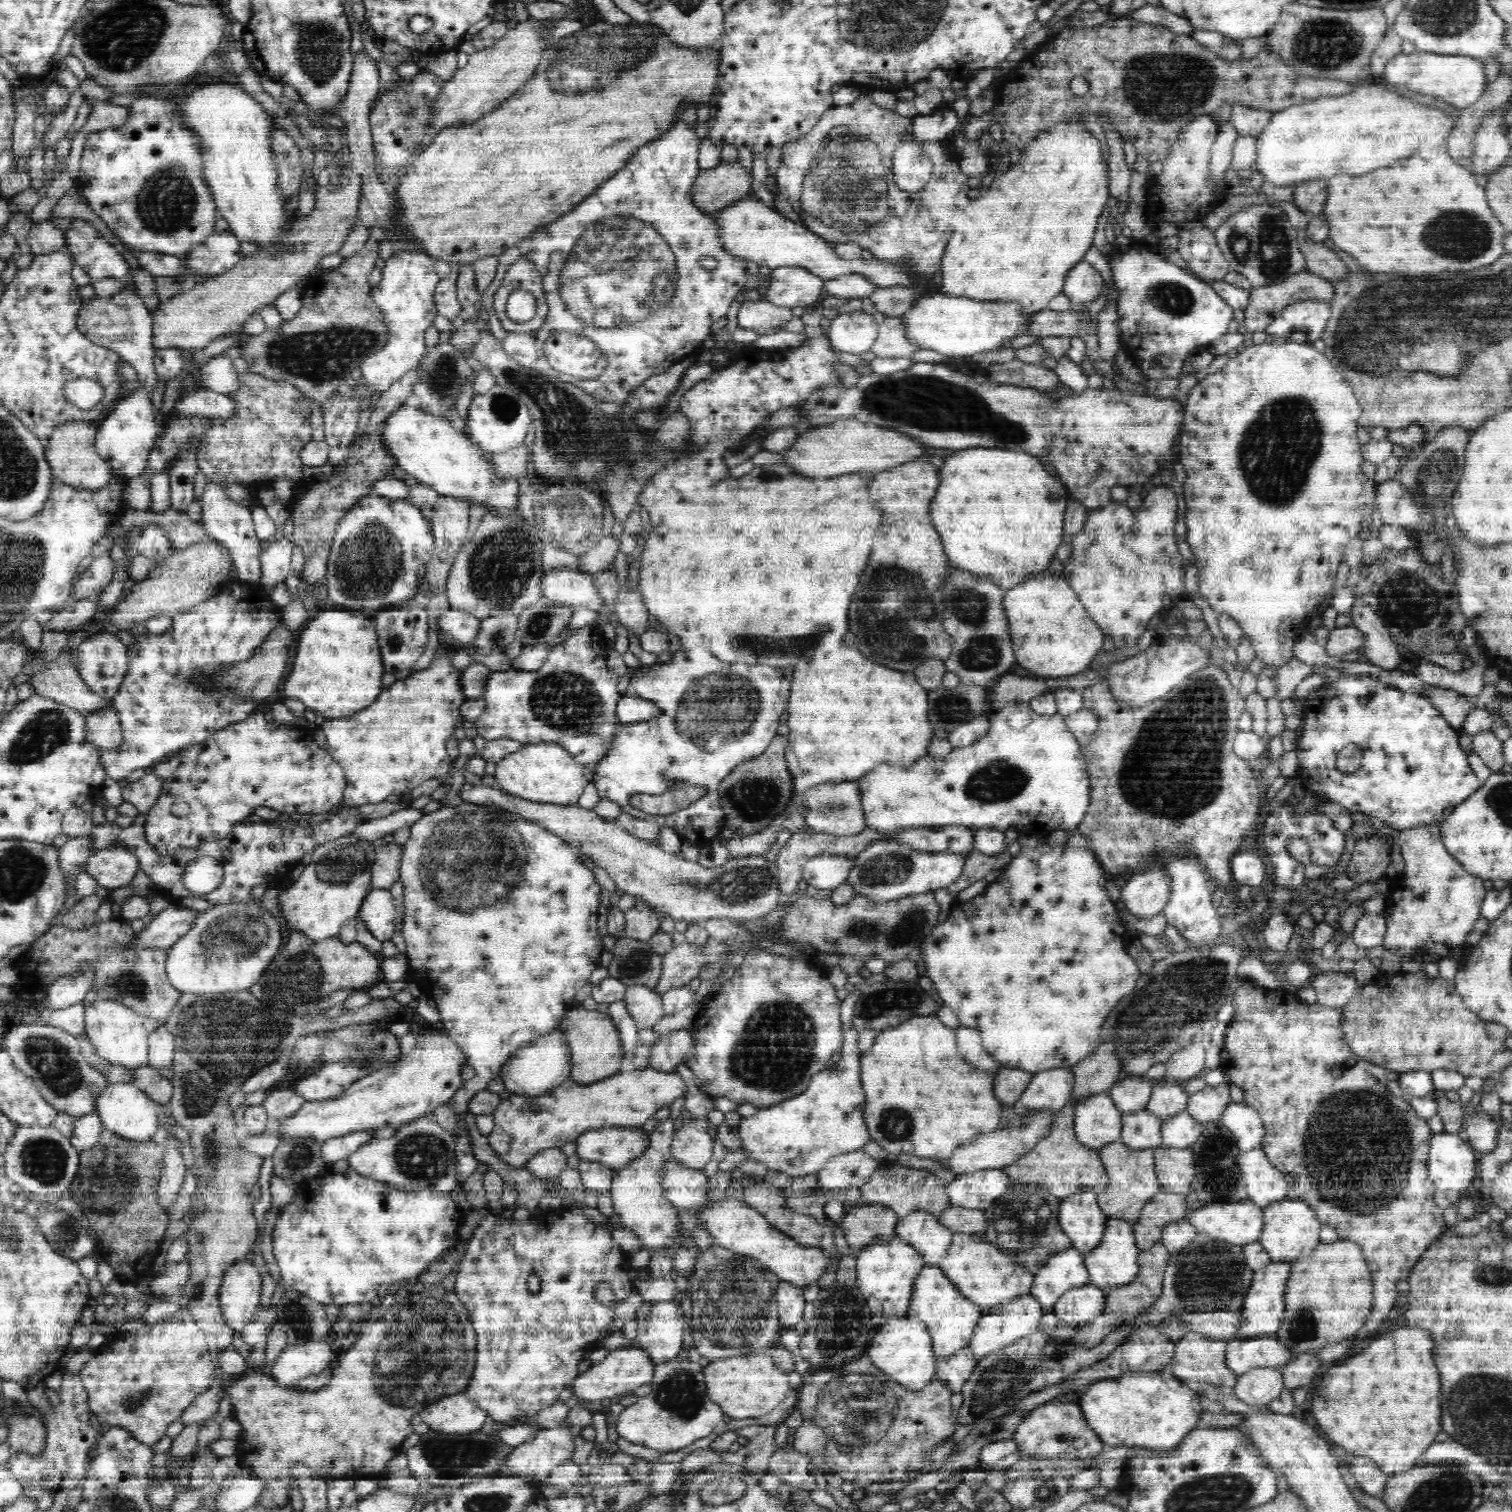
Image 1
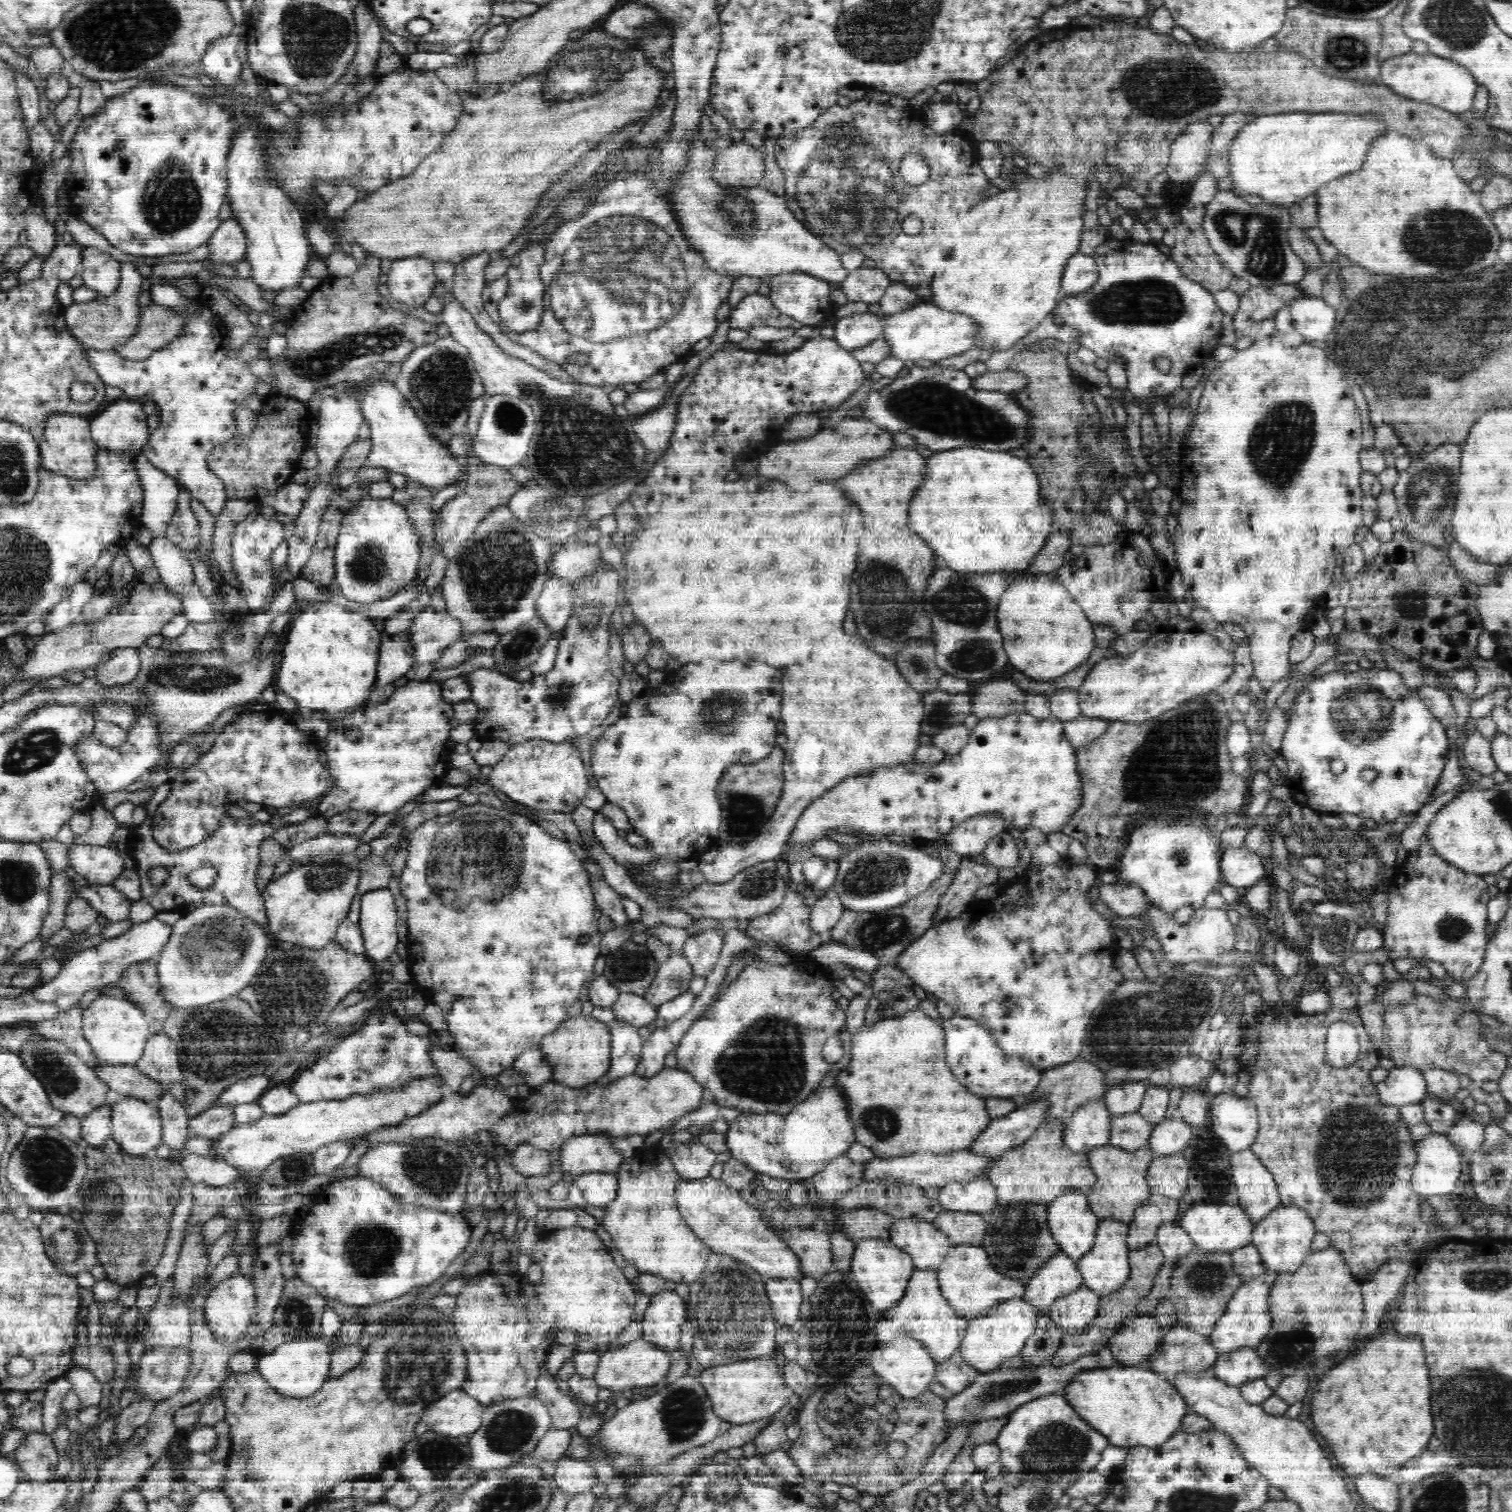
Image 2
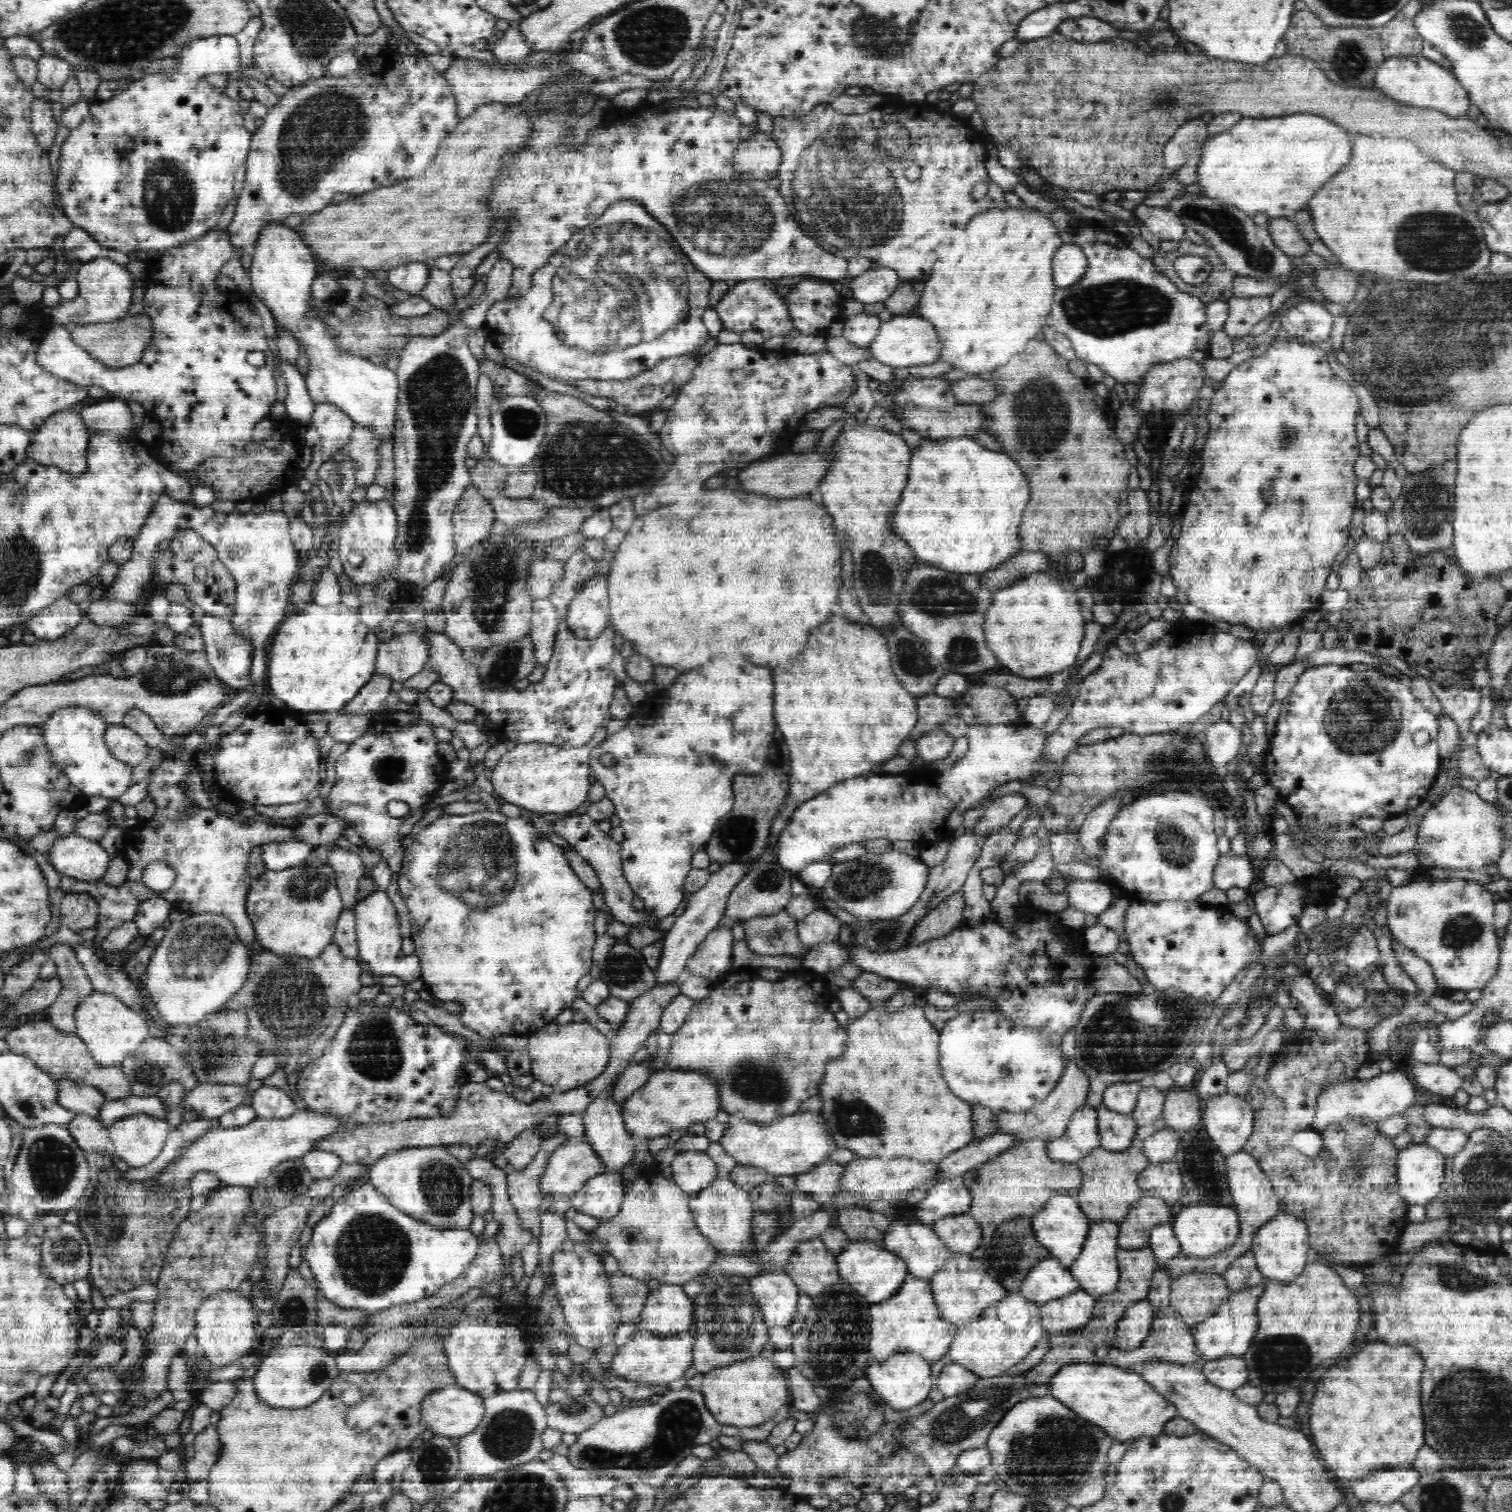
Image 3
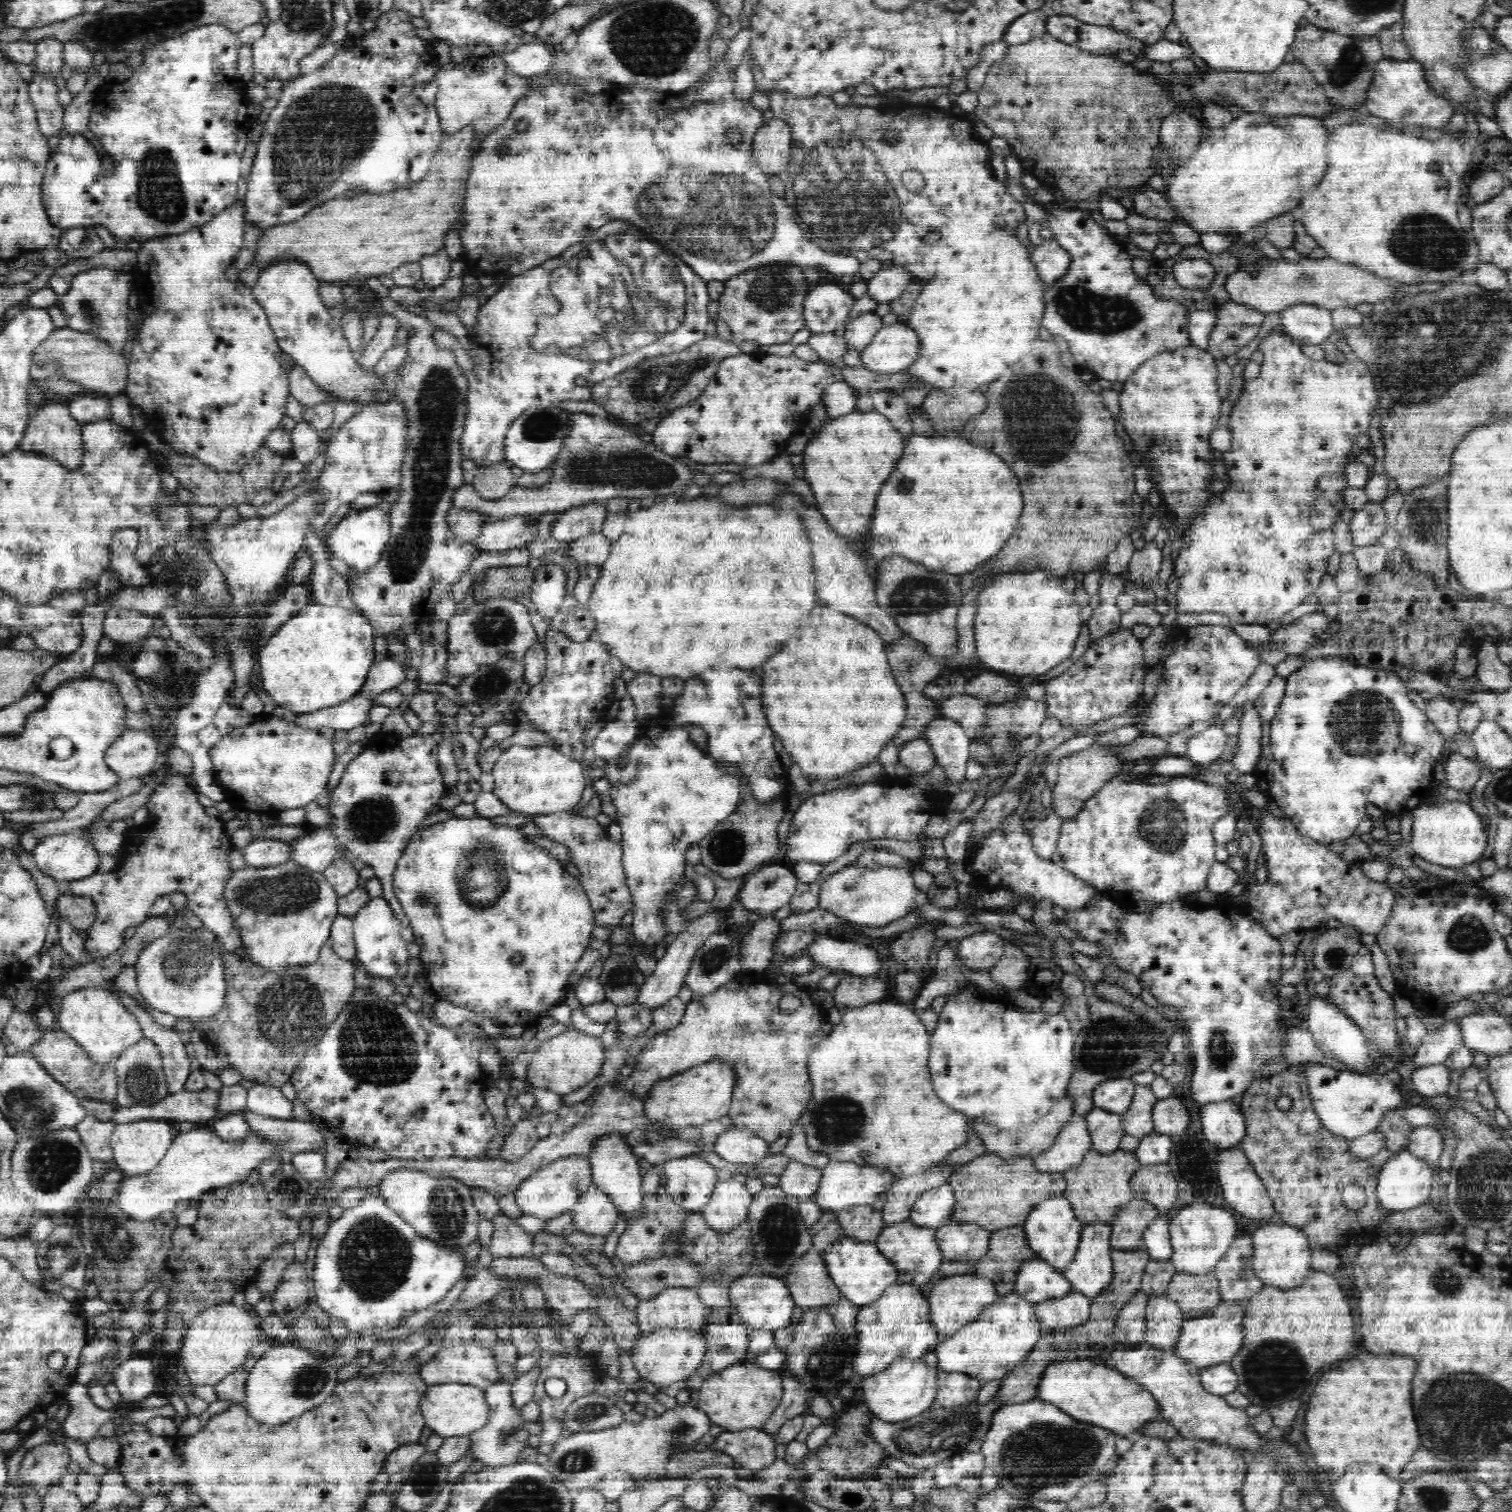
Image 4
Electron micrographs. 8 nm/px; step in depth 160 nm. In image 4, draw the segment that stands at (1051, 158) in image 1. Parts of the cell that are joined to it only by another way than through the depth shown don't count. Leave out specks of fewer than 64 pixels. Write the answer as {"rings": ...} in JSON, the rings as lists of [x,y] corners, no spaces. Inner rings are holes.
{"rings":[[[994,225],[988,236],[980,236],[974,250],[958,254],[948,272],[934,275],[924,286],[906,322],[918,332],[922,341],[918,360],[904,370],[915,380],[915,385],[906,387],[906,390],[961,388],[974,392],[980,386],[996,380],[1006,368],[1029,353],[1031,342],[1038,339],[1038,330],[1043,326],[1046,310],[1043,294],[1048,285],[1042,281],[1042,277],[1038,280],[1040,272],[1032,262],[1032,255],[1012,233],[1002,225]]]}

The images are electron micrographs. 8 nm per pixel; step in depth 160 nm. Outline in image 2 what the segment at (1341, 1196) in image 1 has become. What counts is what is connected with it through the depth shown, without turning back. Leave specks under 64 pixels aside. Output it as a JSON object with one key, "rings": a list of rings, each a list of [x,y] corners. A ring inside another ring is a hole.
{"rings":[[[1282,1006],[1282,1010],[1268,1010],[1264,1014],[1258,1016],[1258,1024],[1256,1024],[1256,1034],[1258,1034],[1258,1062],[1256,1062],[1256,1068],[1254,1068],[1254,1076],[1252,1076],[1252,1084],[1250,1084],[1250,1092],[1248,1092],[1248,1100],[1252,1102],[1253,1107],[1257,1109],[1257,1115],[1259,1118],[1259,1131],[1256,1141],[1250,1146],[1250,1151],[1256,1154],[1265,1167],[1275,1177],[1276,1184],[1279,1189],[1279,1199],[1282,1205],[1298,1205],[1300,1208],[1307,1209],[1307,1212],[1311,1214],[1312,1221],[1315,1222],[1316,1232],[1322,1232],[1330,1238],[1329,1246],[1336,1248],[1344,1253],[1344,1256],[1348,1256],[1348,1264],[1352,1268],[1352,1272],[1356,1272],[1360,1278],[1370,1278],[1370,1274],[1380,1268],[1382,1264],[1394,1260],[1394,1258],[1402,1258],[1410,1254],[1412,1250],[1416,1248],[1422,1248],[1428,1244],[1434,1244],[1434,1242],[1444,1241],[1445,1239],[1460,1238],[1466,1241],[1474,1241],[1476,1238],[1482,1238],[1476,1236],[1476,1231],[1472,1226],[1454,1226],[1450,1229],[1446,1228],[1446,1225],[1441,1223],[1438,1219],[1439,1214],[1435,1214],[1432,1211],[1432,1206],[1428,1204],[1428,1200],[1424,1196],[1420,1195],[1412,1189],[1411,1174],[1414,1170],[1416,1159],[1418,1159],[1419,1150],[1417,1150],[1417,1142],[1412,1139],[1410,1135],[1409,1125],[1406,1121],[1400,1117],[1400,1106],[1396,1105],[1384,1105],[1384,1102],[1380,1101],[1379,1092],[1377,1092],[1377,1085],[1373,1084],[1370,1078],[1370,1073],[1375,1066],[1378,1066],[1380,1056],[1375,1046],[1370,1044],[1370,1038],[1368,1032],[1364,1029],[1360,1013],[1355,1009],[1340,1009],[1334,1007],[1330,1012],[1309,1013],[1300,1014],[1300,1012],[1294,1012],[1286,1006]],[[1336,1020],[1343,1020],[1350,1023],[1355,1029],[1358,1035],[1360,1043],[1360,1054],[1358,1054],[1358,1060],[1356,1064],[1352,1066],[1346,1066],[1344,1068],[1334,1068],[1331,1064],[1326,1062],[1326,1041],[1327,1030],[1330,1024],[1334,1024]]]}

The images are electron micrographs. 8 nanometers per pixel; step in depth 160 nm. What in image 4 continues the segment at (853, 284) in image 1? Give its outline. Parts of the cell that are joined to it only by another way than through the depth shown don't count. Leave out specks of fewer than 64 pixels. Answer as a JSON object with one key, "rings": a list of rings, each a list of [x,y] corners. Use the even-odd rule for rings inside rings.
{"rings":[[[892,265],[890,268],[880,269],[872,278],[865,280],[867,293],[879,303],[900,298],[904,289],[910,284],[912,275],[902,265]]]}

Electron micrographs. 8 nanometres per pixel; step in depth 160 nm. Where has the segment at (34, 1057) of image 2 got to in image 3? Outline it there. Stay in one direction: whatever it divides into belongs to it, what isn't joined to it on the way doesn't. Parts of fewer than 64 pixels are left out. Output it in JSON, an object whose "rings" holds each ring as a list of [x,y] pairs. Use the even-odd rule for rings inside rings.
{"rings":[[[56,1081],[59,1084],[59,1104],[76,1113],[77,1115],[86,1114],[91,1118],[97,1119],[100,1110],[106,1102],[102,1092],[92,1086],[76,1085],[72,1081]]]}

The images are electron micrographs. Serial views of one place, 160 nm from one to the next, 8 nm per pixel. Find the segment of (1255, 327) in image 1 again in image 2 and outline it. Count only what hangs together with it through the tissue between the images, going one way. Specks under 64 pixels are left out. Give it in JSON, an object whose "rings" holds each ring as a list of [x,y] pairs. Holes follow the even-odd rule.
{"rings":[[[1298,283],[1278,284],[1272,288],[1251,287],[1240,297],[1231,327],[1246,333],[1257,322],[1274,318],[1280,308],[1298,297],[1306,297],[1298,290]]]}

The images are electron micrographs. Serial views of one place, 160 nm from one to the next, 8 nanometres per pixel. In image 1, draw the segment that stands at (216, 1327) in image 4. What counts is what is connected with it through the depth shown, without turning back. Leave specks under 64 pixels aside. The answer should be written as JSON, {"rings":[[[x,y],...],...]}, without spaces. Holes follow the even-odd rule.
{"rings":[[[235,1262],[223,1276],[219,1292],[224,1320],[236,1333],[251,1321],[261,1300],[261,1276],[252,1262]]]}

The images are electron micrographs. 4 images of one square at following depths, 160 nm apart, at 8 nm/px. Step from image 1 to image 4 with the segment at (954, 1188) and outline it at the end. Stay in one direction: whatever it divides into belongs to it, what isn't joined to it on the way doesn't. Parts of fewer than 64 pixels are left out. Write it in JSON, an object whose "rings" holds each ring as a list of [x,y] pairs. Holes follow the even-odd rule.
{"rings":[[[947,1182],[922,1192],[910,1204],[909,1221],[920,1227],[936,1230],[955,1214],[955,1191]]]}

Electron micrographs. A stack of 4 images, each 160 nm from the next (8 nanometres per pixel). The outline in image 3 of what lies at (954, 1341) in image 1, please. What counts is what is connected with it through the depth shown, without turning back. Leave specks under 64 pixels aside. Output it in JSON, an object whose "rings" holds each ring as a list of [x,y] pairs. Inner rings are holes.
{"rings":[[[908,1275],[903,1286],[883,1303],[874,1303],[869,1308],[871,1331],[869,1351],[871,1362],[882,1362],[894,1353],[918,1353],[931,1364],[946,1358],[951,1342],[955,1339],[958,1325],[944,1320],[926,1277]]]}

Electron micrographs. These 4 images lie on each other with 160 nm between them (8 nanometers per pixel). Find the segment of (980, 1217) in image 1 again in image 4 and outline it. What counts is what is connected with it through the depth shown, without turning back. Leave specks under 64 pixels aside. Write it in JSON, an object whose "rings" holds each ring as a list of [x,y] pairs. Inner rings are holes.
{"rings":[[[945,1222],[936,1229],[935,1238],[943,1260],[970,1264],[989,1252],[991,1232],[973,1223]]]}

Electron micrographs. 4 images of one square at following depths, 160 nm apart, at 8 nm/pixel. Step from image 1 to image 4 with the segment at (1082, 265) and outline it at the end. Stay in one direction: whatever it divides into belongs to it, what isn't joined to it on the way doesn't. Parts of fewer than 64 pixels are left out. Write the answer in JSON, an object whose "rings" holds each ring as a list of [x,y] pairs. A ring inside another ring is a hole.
{"rings":[[[1052,238],[1042,240],[1042,244],[1035,250],[1036,269],[1040,272],[1042,281],[1048,286],[1060,280],[1070,268],[1072,257],[1068,251]]]}

